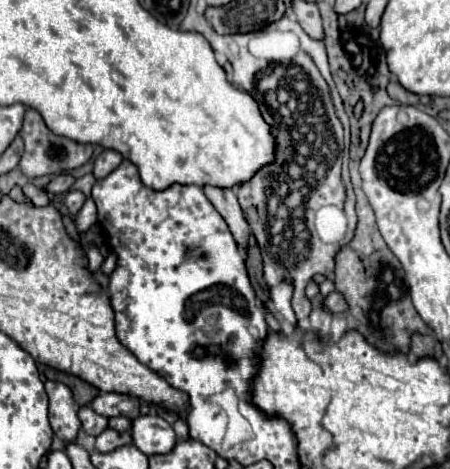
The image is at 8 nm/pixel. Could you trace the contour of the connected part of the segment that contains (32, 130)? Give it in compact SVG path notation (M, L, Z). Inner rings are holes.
M27 109L25 123L23 123L23 129L21 129L21 137L23 137L23 143L25 143L25 151L21 155L19 169L27 177L69 173L73 169L79 169L81 165L85 165L93 155L93 145L83 145L83 143L71 141L67 137L61 137L61 135L55 135L53 131L49 131L47 125L43 123L43 117L35 109Z

